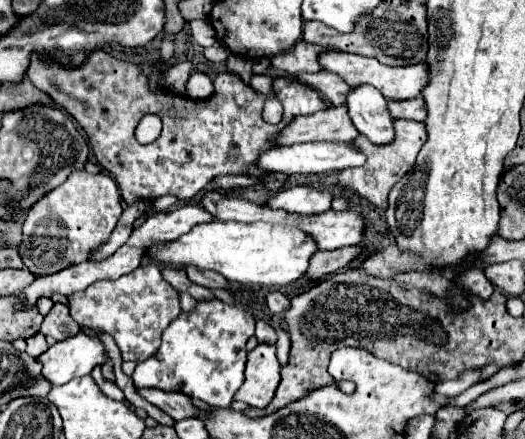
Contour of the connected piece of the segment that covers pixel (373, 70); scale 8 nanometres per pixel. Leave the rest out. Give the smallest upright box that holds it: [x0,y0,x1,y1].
[319,50,429,100]

